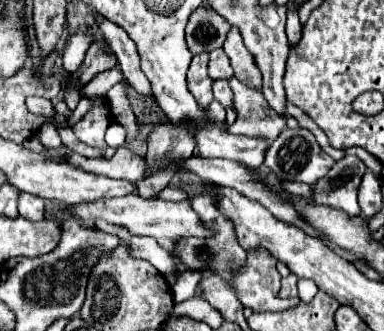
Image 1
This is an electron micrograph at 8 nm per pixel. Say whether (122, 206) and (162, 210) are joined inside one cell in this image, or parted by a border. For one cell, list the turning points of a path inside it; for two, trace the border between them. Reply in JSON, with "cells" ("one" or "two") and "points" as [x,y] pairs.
{"cells":"one","points":[[142,207]]}

